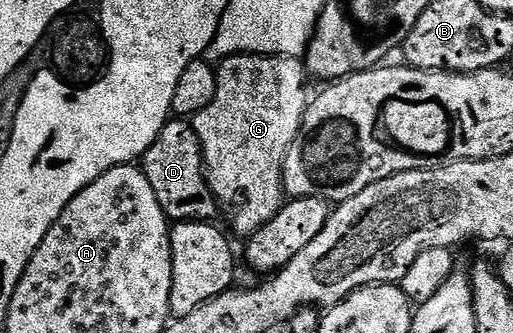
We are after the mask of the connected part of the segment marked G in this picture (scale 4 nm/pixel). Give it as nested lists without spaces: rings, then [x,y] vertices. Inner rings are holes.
[[[249,54],[227,56],[225,60],[217,65],[216,71],[218,74],[216,98],[212,98],[212,102],[208,102],[208,106],[204,106],[204,110],[200,110],[200,114],[192,117],[192,123],[198,135],[200,151],[206,169],[206,178],[210,182],[210,189],[213,190],[214,195],[217,196],[219,205],[226,206],[226,204],[230,204],[231,226],[242,235],[242,238],[249,238],[253,232],[264,227],[264,225],[282,209],[284,203],[282,167],[284,166],[286,155],[292,146],[292,142],[298,137],[298,131],[300,130],[302,119],[306,113],[306,105],[308,103],[306,80],[308,81],[308,73],[303,61],[293,56],[251,56]]]

